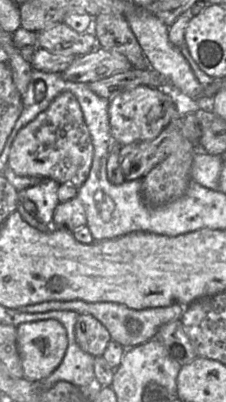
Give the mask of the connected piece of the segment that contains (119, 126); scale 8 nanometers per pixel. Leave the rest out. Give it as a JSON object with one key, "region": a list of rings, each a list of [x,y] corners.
{"region":[[[138,86],[123,92],[109,103],[109,122],[112,137],[120,146],[136,142],[151,141],[175,119],[180,119],[176,106],[167,93],[147,86]]]}

